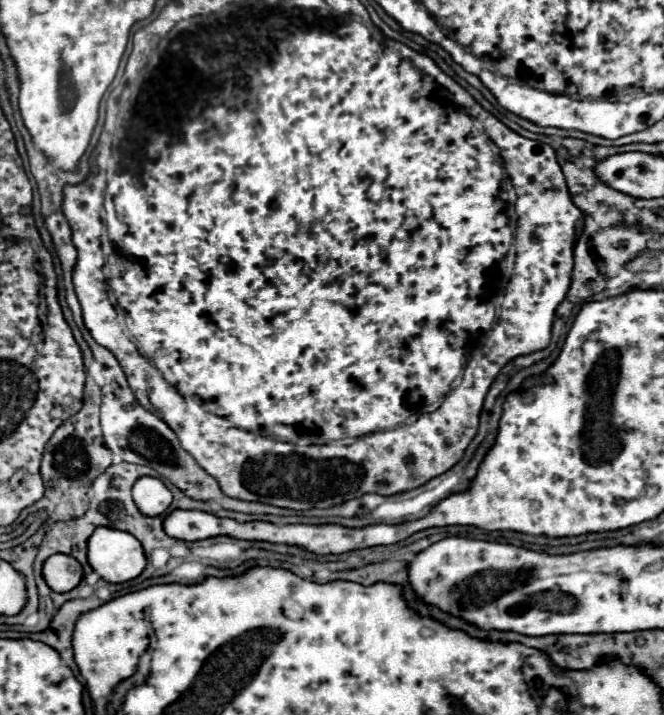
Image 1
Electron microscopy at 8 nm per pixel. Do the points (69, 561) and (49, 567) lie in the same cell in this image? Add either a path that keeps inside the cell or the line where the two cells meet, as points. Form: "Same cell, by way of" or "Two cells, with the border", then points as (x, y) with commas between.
Same cell, by way of (59, 562)

